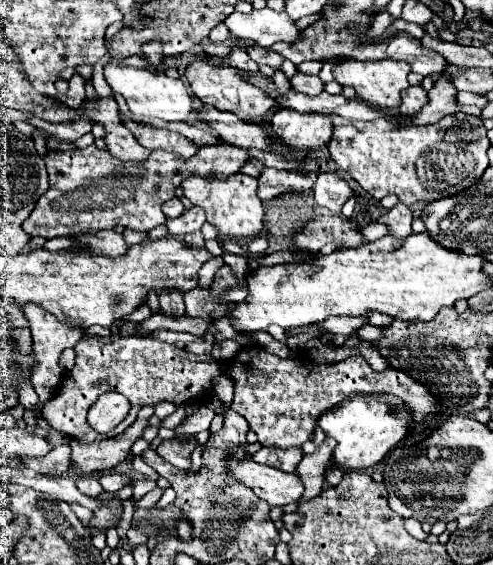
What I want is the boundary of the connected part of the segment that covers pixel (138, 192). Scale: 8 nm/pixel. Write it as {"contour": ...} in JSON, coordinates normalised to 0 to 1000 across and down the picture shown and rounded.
{"contour":[[[183,257],[174,264],[97,267],[89,285],[97,296],[101,335],[77,352],[69,373],[45,402],[65,419],[81,416],[89,423],[105,423],[122,416],[166,416],[195,412],[203,405],[231,405],[231,398],[300,412],[337,391],[329,359],[357,349],[357,335],[377,313],[398,306],[458,317],[487,306],[507,285],[507,274],[487,260],[434,257],[406,260],[385,281],[365,281],[365,274],[341,267],[308,267],[288,288],[252,288],[219,267],[203,267],[195,257]]]}

